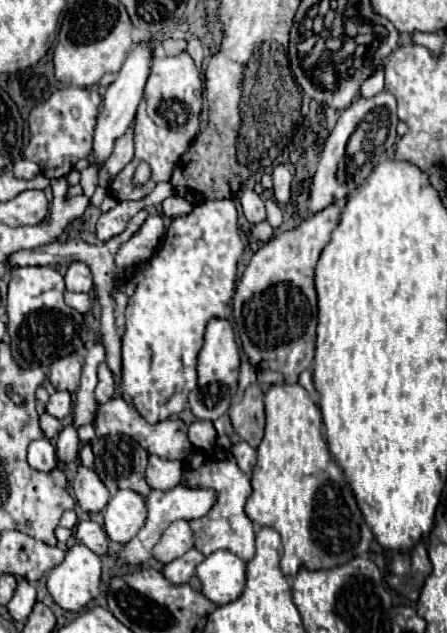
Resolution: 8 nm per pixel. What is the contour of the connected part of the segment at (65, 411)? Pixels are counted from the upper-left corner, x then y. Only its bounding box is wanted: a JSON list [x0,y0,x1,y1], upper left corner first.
[47,392,73,420]

